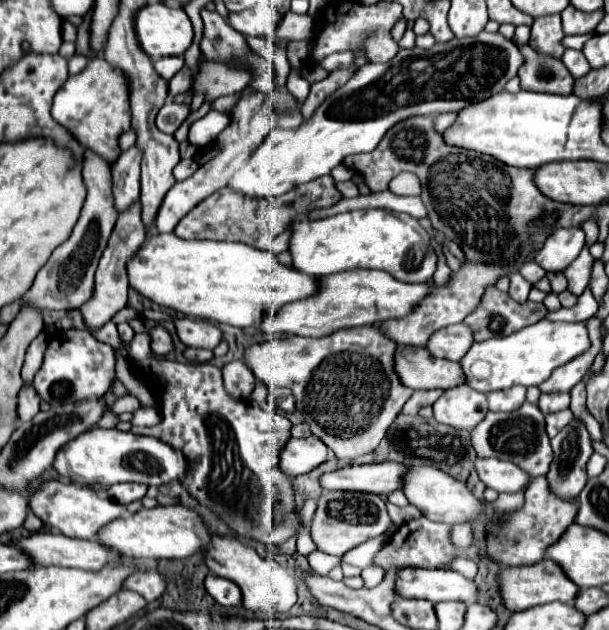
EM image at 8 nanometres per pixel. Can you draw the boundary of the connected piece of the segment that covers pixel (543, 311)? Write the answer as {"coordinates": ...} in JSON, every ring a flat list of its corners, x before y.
{"coordinates":[[489,285,479,301,479,305,475,307,473,313,469,313,463,323,469,325,475,333,475,341,487,341,487,339,493,339,493,337,505,337,505,335,511,335,527,325,533,325,541,319,547,317,547,307,543,303,533,303,533,301,525,301,525,303,519,303,519,301,513,301,509,297,509,293,505,291,499,291,495,285]]}

